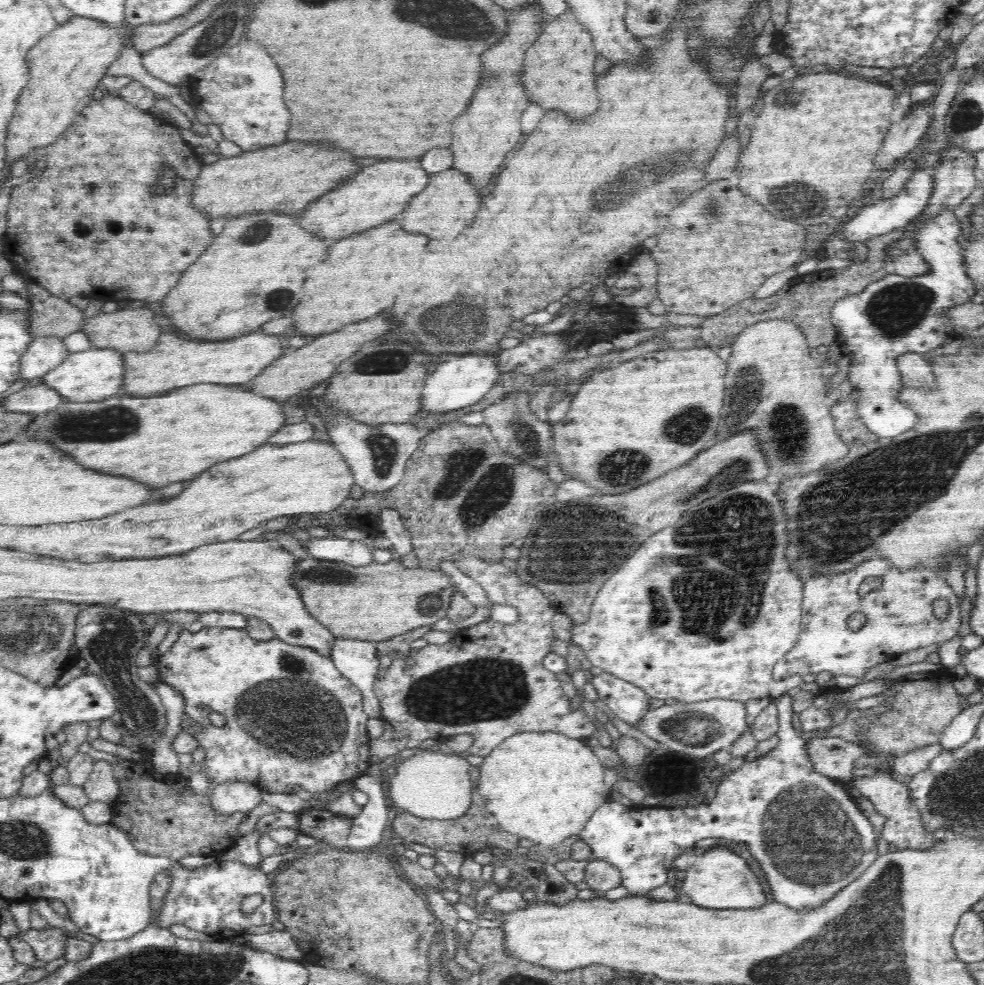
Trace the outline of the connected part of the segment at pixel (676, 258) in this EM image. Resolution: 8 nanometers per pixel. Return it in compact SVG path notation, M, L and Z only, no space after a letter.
M736 177L707 183L687 196L671 210L667 225L656 237L657 245L651 250L651 256L658 266L657 298L665 305L666 312L709 317L753 298L766 279L794 268L803 260L806 240L802 225L776 218L765 206L744 195L737 187Z

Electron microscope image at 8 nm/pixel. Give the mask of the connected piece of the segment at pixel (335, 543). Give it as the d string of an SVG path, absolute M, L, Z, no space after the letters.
M312 538L302 541L308 556L319 560L340 561L355 567L372 562L373 547L369 542L343 538Z

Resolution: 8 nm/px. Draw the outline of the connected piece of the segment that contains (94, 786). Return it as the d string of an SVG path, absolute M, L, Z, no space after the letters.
M95 760L93 772L83 785L84 794L89 801L111 804L118 799L120 790L114 779L113 766L102 760Z

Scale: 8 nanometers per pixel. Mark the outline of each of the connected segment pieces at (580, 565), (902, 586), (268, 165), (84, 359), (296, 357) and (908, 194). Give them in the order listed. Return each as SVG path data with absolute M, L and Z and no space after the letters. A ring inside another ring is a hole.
M753 428L744 430L704 450L694 460L690 460L686 466L676 468L668 472L666 476L652 480L650 484L644 484L636 490L629 490L619 495L599 493L573 501L557 500L539 512L530 534L523 540L521 556L517 559L517 568L512 571L522 579L522 582L539 588L554 608L570 615L572 626L586 622L600 587L650 536L678 522L680 516L688 508L694 508L700 502L729 488L734 488L736 484L748 482L748 480L763 480L768 476L771 468L759 449L758 439L757 432Z
M872 558L864 564L856 566L854 570L848 570L844 574L834 576L812 576L804 584L804 604L802 604L802 632L796 641L796 646L788 656L780 659L773 668L773 677L785 679L792 675L818 674L822 671L832 673L832 676L855 676L862 678L870 668L878 666L882 662L895 659L898 654L904 654L909 650L919 649L929 644L942 644L954 638L960 630L960 609L958 597L940 572L926 570L924 566L918 566L908 572L898 572L892 564L888 564L886 558ZM866 576L880 576L882 586L860 596L858 588L864 582ZM946 598L949 603L949 614L944 619L938 619L934 615L934 600ZM854 612L862 612L866 616L866 622L858 632L850 632L846 626L846 618Z
M304 142L244 151L238 156L222 156L214 163L203 165L194 180L191 205L210 220L252 212L298 214L312 200L336 188L344 176L348 178L356 170L358 166L352 162L350 154Z
M94 348L75 352L68 355L62 364L41 376L41 383L52 390L56 390L66 401L98 402L111 399L114 396L126 395L123 374L125 368L123 355L118 350L108 348Z
M372 318L372 320L348 324L348 326L344 326L338 332L324 334L324 336L312 340L310 344L306 344L306 346L286 354L286 356L282 356L280 360L275 360L264 369L264 372L256 376L256 380L242 383L242 389L247 389L258 396L278 400L282 403L296 396L302 390L312 389L320 382L329 379L338 368L338 365L350 358L354 353L357 353L364 342L386 334L390 330L390 324L392 324L390 320Z
M930 168L919 169L918 172L914 172L910 176L906 186L894 197L874 201L872 205L866 205L859 210L853 218L845 219L838 226L838 228L841 228L841 236L851 243L865 242L868 238L874 238L874 236L880 236L905 227L908 222L916 219L924 210L933 191L934 178L932 178L932 173L933 171Z

